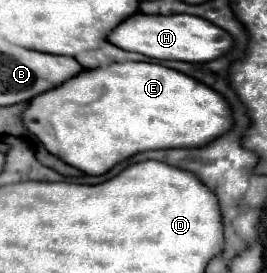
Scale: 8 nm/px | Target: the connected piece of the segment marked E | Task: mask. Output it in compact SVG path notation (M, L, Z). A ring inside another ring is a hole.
M114 62L100 68L82 70L62 86L34 96L22 112L22 124L52 156L86 174L104 174L114 164L144 150L202 146L202 142L210 142L214 134L230 130L234 120L228 102L218 92L212 92L206 84L182 72L154 62Z

